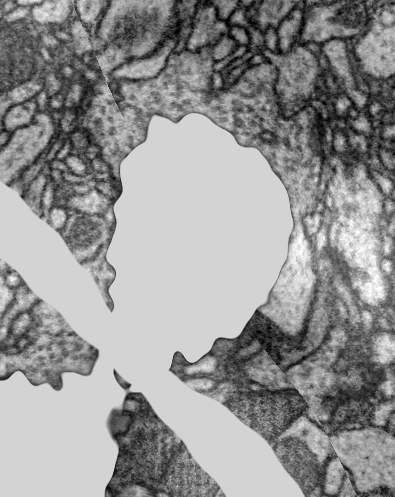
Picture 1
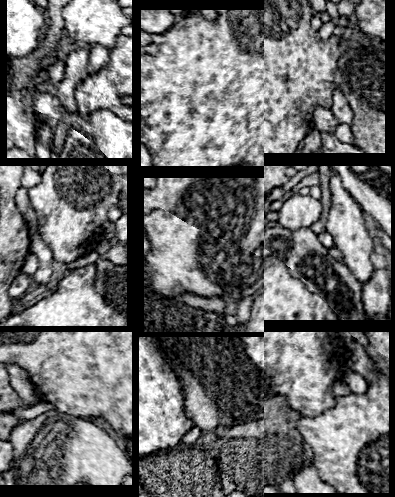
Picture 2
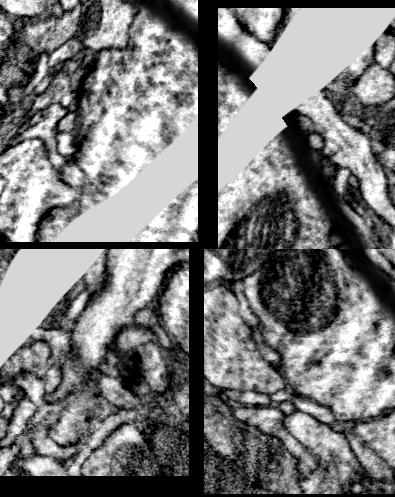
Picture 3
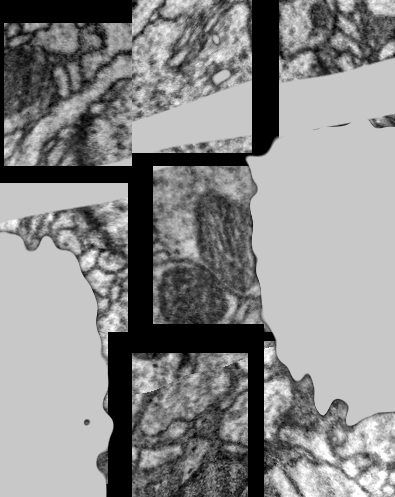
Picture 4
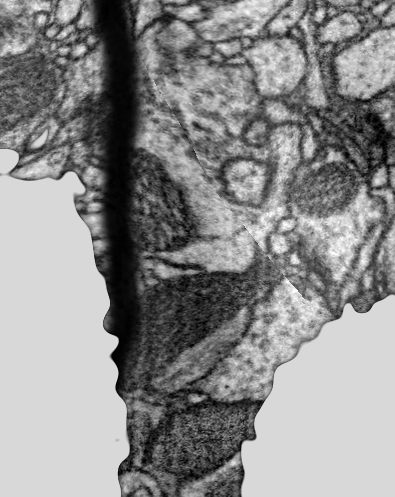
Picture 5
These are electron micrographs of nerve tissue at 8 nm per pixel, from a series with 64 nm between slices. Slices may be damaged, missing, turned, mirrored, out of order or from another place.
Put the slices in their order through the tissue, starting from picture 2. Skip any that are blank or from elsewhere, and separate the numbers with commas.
2, 5, 1, 4, 3

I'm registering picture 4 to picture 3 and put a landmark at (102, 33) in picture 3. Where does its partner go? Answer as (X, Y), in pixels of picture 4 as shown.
(309, 35)

